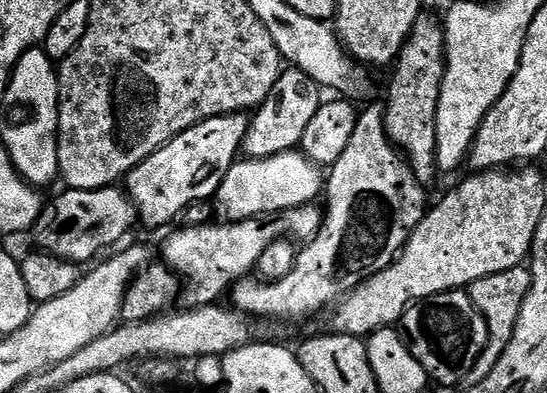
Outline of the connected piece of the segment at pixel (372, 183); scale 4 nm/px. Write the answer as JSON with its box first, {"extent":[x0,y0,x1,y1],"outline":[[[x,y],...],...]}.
{"extent":[231,106,427,322],"outline":[[[369,106],[357,115],[355,133],[347,144],[343,156],[328,171],[327,198],[329,210],[324,211],[317,235],[300,247],[295,264],[287,276],[278,282],[263,282],[256,276],[246,276],[231,287],[231,303],[234,311],[253,318],[274,318],[277,322],[301,322],[320,310],[328,311],[351,293],[360,282],[383,272],[397,259],[407,244],[413,230],[422,222],[427,213],[425,206],[426,187],[418,182],[408,161],[385,131],[385,107]]]}

